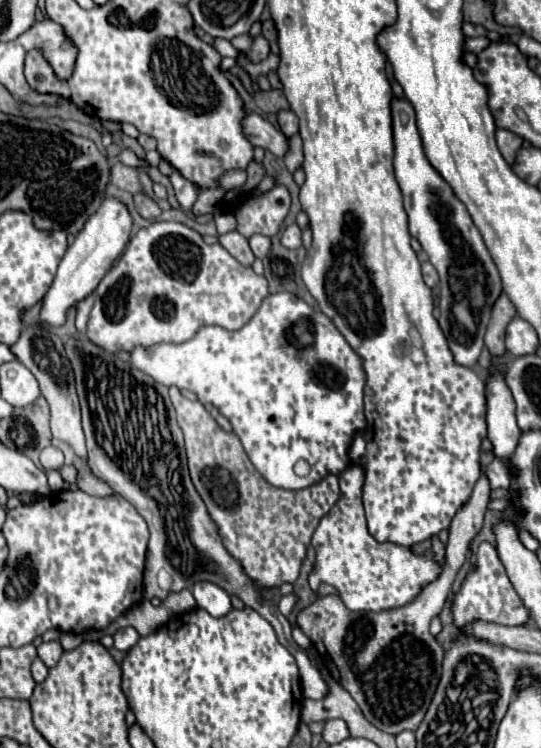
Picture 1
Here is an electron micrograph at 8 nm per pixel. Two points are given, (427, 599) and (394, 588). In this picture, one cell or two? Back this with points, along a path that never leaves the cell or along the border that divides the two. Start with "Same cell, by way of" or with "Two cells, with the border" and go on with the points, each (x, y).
Two cells, with the border (339, 595), (342, 602), (353, 611), (381, 612), (402, 607), (418, 596), (422, 588), (426, 587), (426, 584), (437, 580), (441, 572), (440, 564)

